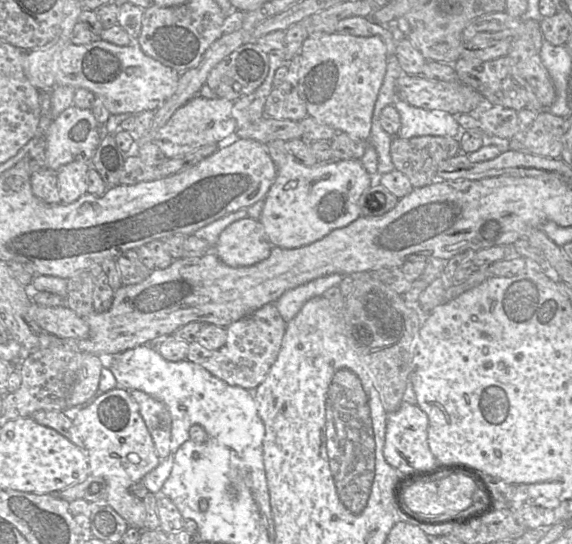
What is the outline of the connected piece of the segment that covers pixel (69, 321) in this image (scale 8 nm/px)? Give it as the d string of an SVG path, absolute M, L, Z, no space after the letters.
M32 302L29 316L44 332L58 338L86 339L90 333L85 319L66 306L44 307Z

